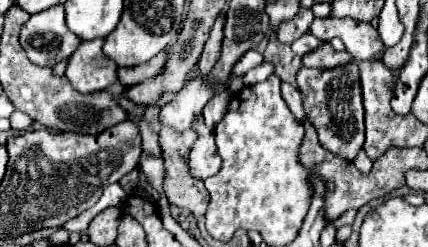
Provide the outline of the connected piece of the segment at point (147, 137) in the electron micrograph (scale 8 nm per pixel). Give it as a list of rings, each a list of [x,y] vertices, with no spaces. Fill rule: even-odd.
[[[144,116],[140,118],[138,126],[140,126],[140,132],[142,132],[142,148],[144,148],[146,152],[152,152],[152,154],[160,156],[160,146],[158,146],[158,134],[156,134],[154,130],[150,130],[150,124],[148,124],[148,120],[146,120]]]

